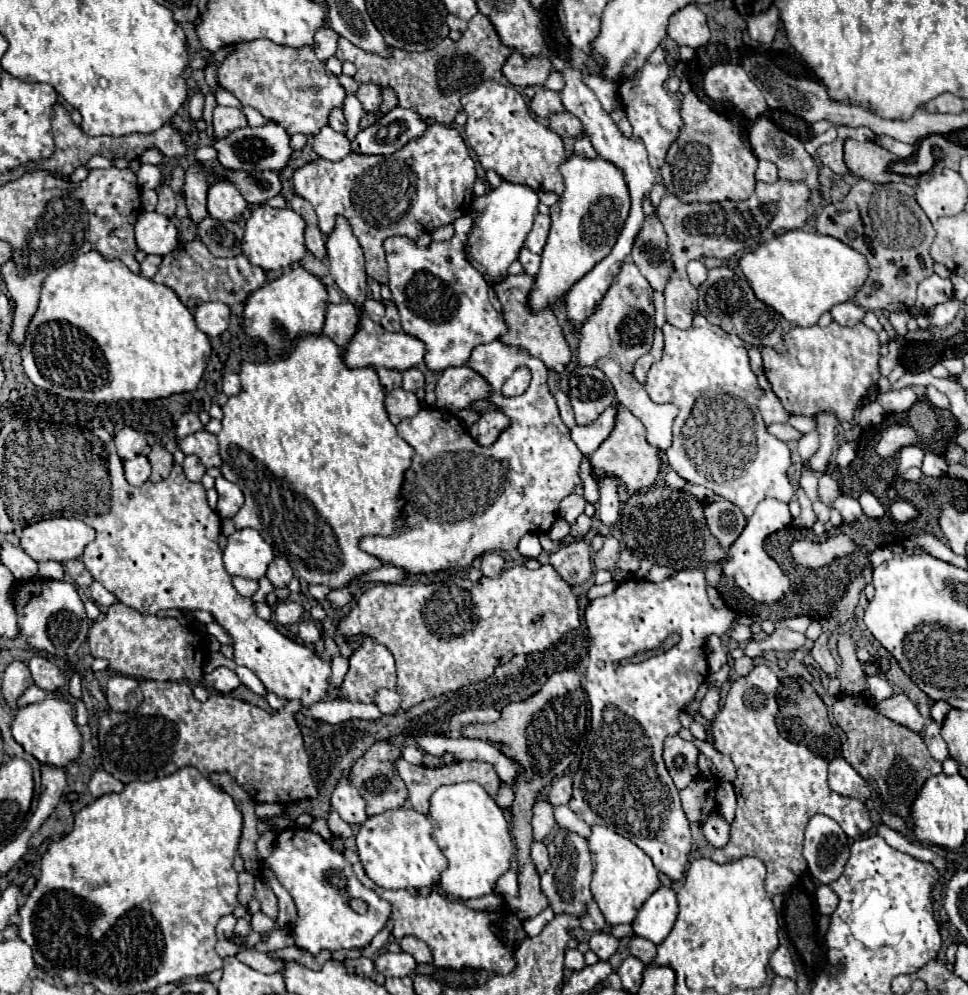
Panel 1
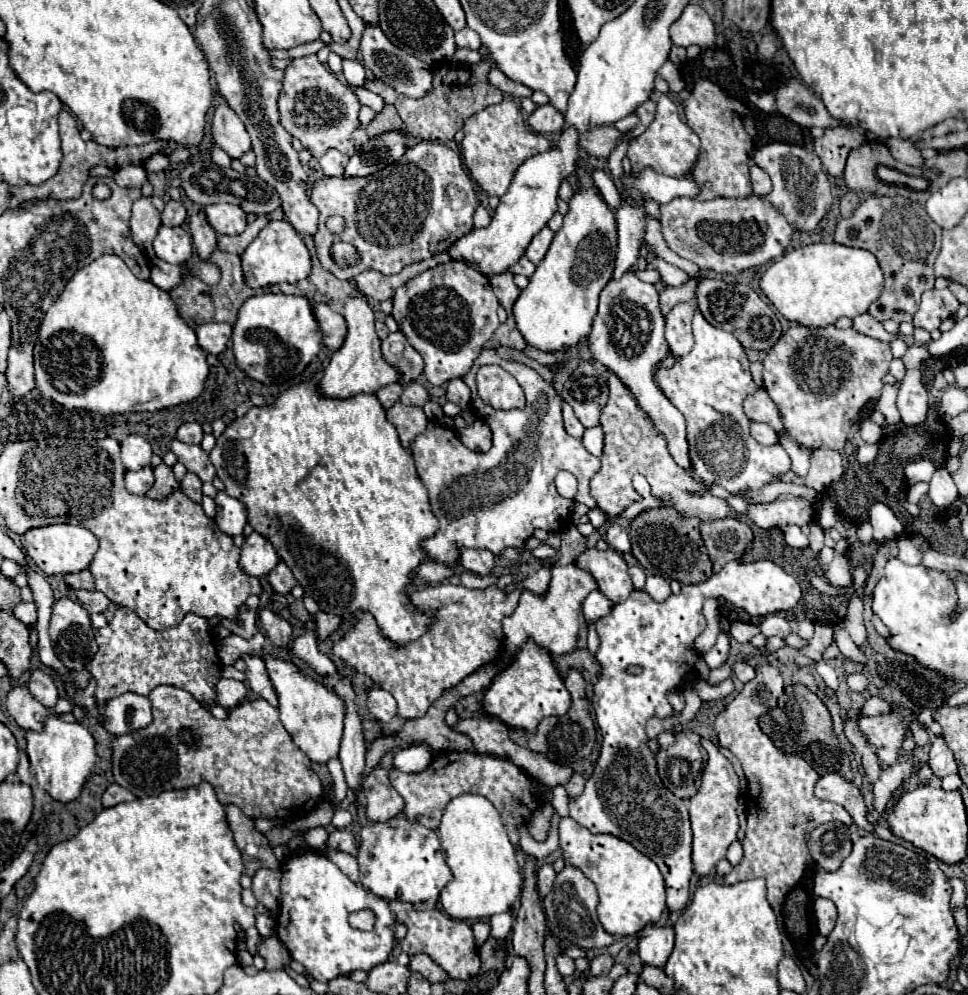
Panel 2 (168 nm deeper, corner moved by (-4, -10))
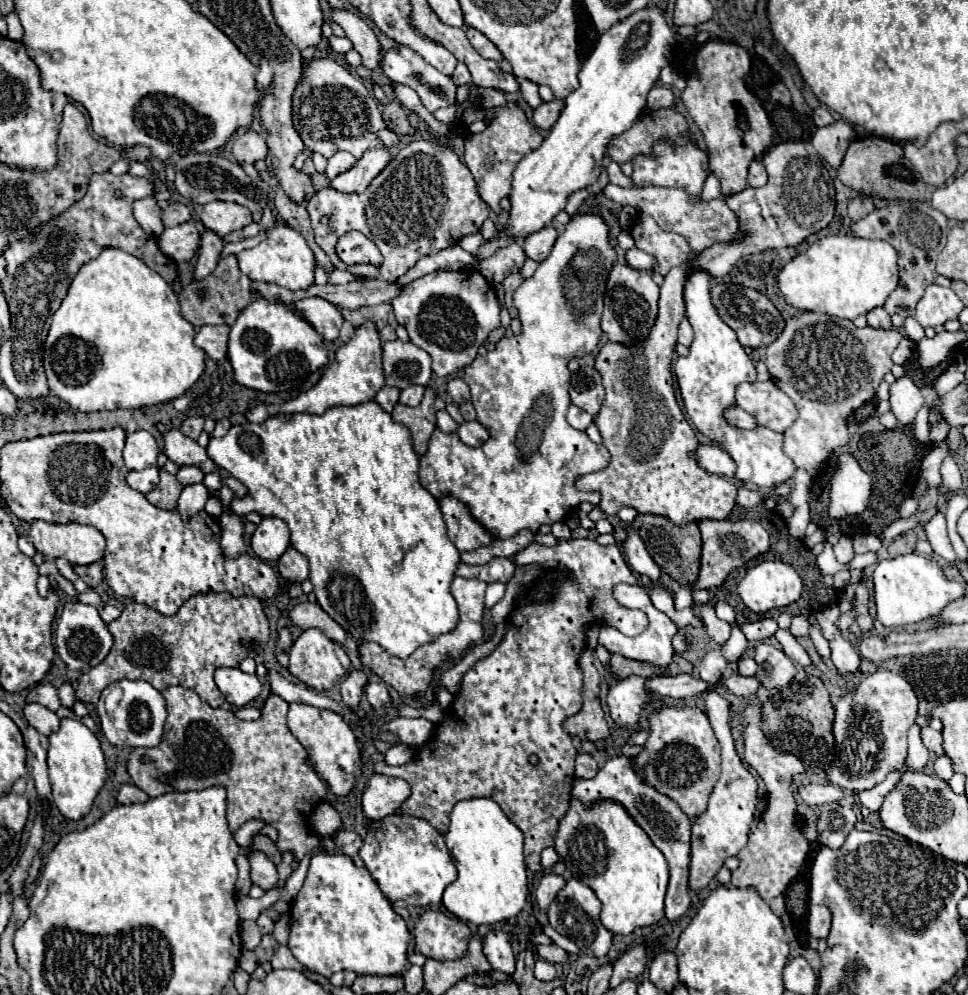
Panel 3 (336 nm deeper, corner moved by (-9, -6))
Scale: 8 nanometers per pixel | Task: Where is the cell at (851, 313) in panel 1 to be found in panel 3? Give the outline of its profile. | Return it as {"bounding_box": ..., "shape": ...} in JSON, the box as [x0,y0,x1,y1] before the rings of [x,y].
{"bounding_box":[866,308,892,330],"shape":[[[874,308],[874,310],[870,310],[870,312],[866,314],[866,318],[868,318],[868,326],[872,326],[872,328],[884,328],[884,330],[892,328],[890,314],[888,314],[884,308]]]}

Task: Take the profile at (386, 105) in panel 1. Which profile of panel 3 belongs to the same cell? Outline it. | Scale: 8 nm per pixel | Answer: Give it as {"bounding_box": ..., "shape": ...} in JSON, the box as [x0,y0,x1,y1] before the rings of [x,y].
{"bounding_box":[384,102,410,136],"shape":[[[388,102],[384,106],[384,120],[388,124],[388,128],[392,132],[396,132],[398,136],[404,136],[410,132],[410,122],[408,122],[408,114],[404,110],[404,106],[400,102]]]}

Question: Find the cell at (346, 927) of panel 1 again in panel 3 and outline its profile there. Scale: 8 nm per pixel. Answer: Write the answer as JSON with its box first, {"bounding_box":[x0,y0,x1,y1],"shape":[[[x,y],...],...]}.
{"bounding_box":[288,854,410,978],"shape":[[[316,854],[310,858],[308,876],[304,880],[302,890],[292,902],[292,932],[288,948],[296,956],[300,964],[308,970],[318,972],[330,978],[334,972],[352,970],[358,976],[374,974],[374,976],[400,976],[406,972],[408,964],[408,944],[410,932],[400,914],[392,910],[390,900],[380,892],[376,880],[370,876],[366,868],[354,866],[354,862],[344,854]]]}

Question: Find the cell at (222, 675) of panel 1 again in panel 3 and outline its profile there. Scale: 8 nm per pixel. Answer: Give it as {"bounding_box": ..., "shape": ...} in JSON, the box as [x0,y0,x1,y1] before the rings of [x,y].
{"bounding_box":[214,668,262,708],"shape":[[[218,668],[214,680],[226,702],[230,702],[236,708],[242,708],[244,704],[252,702],[262,692],[258,676],[246,674],[240,668]]]}

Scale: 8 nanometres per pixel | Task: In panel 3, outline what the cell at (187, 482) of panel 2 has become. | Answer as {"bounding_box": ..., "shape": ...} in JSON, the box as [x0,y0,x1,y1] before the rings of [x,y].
{"bounding_box":[178,484,208,520],"shape":[[[192,484],[186,486],[178,500],[178,512],[184,520],[196,516],[200,510],[204,510],[204,504],[208,500],[208,488],[204,484]]]}

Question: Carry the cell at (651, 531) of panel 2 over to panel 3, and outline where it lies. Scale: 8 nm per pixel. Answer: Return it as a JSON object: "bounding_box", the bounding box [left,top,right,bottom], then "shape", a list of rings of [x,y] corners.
{"bounding_box":[632,514,702,586],"shape":[[[638,514],[636,520],[632,522],[632,530],[644,540],[646,550],[654,558],[654,562],[678,584],[692,586],[696,582],[698,570],[700,570],[700,550],[702,550],[702,540],[700,540],[700,530],[698,526],[686,524],[686,526],[674,526],[668,518],[664,516],[654,516],[654,514]]]}

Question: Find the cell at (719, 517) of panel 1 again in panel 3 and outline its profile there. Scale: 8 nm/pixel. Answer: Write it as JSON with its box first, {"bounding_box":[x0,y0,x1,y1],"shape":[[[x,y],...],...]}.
{"bounding_box":[694,520,770,590],"shape":[[[700,520],[698,528],[702,532],[702,558],[700,558],[700,574],[694,582],[694,588],[706,590],[706,588],[716,588],[724,582],[724,578],[750,562],[752,558],[764,554],[770,548],[770,536],[764,530],[764,526],[756,520]]]}

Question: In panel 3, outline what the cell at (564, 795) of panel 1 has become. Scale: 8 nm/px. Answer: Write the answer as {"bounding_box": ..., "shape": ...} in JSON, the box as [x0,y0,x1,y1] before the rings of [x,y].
{"bounding_box":[576,754,598,778],"shape":[[[576,754],[576,776],[578,778],[594,778],[598,772],[598,764],[590,754]]]}

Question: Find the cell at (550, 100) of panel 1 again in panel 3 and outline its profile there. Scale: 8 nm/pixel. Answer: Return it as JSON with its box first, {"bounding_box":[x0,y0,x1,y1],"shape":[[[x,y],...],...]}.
{"bounding_box":[534,100,562,130],"shape":[[[552,100],[552,102],[542,102],[536,110],[534,110],[534,124],[540,128],[540,130],[550,130],[554,126],[554,122],[558,120],[562,112],[562,102],[558,100]]]}

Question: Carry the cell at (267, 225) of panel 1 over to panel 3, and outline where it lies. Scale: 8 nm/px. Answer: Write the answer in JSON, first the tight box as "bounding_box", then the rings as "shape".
{"bounding_box":[236,224,314,290],"shape":[[[276,224],[272,230],[268,230],[266,240],[262,240],[258,246],[242,250],[236,254],[242,274],[246,274],[252,280],[262,280],[268,284],[278,284],[288,290],[306,290],[314,284],[314,254],[310,246],[306,244],[304,236],[290,226]]]}

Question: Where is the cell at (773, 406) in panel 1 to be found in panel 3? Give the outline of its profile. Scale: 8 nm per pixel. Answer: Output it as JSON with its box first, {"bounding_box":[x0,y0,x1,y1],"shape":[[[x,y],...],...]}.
{"bounding_box":[736,382,796,432],"shape":[[[742,382],[736,388],[736,406],[752,414],[758,426],[784,432],[796,420],[794,402],[772,382]]]}

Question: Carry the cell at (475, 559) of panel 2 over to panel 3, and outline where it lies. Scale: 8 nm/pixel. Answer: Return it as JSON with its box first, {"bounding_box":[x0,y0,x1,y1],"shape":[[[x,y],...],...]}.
{"bounding_box":[438,496,490,552],"shape":[[[444,496],[438,504],[448,528],[448,538],[460,552],[470,552],[482,544],[490,544],[490,532],[470,514],[470,508],[464,502],[454,496]]]}

